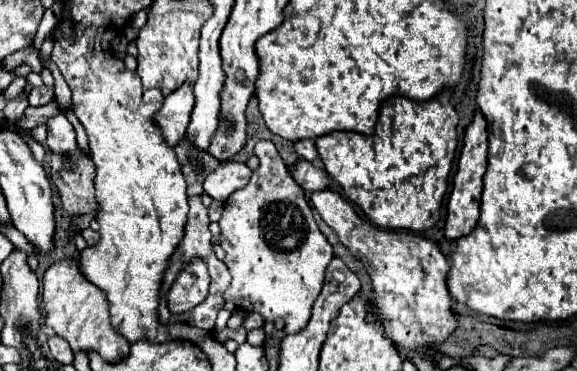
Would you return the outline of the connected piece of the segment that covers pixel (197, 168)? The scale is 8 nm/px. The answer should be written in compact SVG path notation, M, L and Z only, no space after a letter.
M181 139L181 143L175 147L175 153L187 181L187 195L203 195L203 179L219 165L219 161L209 153L197 151L187 139Z

